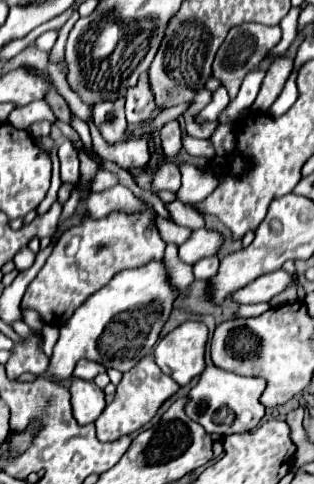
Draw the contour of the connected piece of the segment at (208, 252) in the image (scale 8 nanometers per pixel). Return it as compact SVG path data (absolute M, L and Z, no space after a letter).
M201 229L193 231L191 237L179 247L179 259L187 265L195 265L203 257L213 257L223 243L223 237L217 231Z

